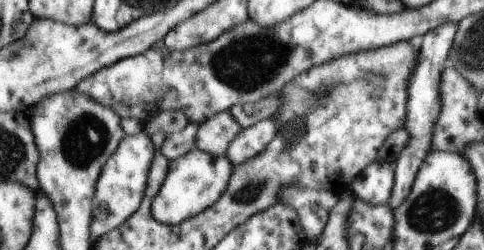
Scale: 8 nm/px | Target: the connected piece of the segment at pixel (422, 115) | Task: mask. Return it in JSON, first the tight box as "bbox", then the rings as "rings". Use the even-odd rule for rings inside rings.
{"bbox":[389,23,455,211],"rings":[[[445,23],[439,29],[435,29],[435,33],[427,33],[427,37],[423,37],[423,43],[419,49],[419,65],[415,65],[415,73],[411,75],[411,81],[409,81],[411,91],[409,91],[407,121],[404,127],[405,131],[409,133],[409,141],[407,141],[405,149],[401,151],[401,155],[397,156],[397,161],[393,166],[394,189],[389,203],[392,211],[395,211],[409,197],[409,191],[411,191],[417,170],[422,166],[425,157],[431,150],[433,125],[435,125],[435,121],[439,117],[439,109],[441,109],[441,103],[439,103],[441,101],[441,97],[439,97],[441,73],[447,64],[455,34],[455,23]]]}

